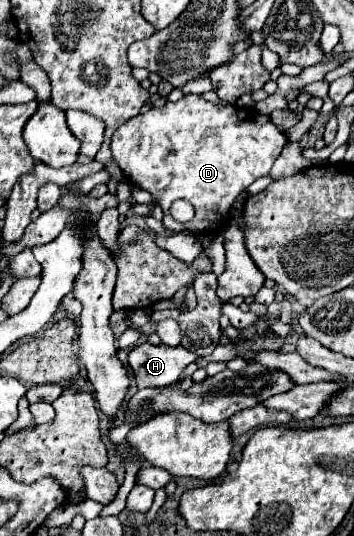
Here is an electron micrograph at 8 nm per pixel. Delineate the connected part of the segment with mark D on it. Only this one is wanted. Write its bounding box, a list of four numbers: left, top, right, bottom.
[111,95,287,233]

